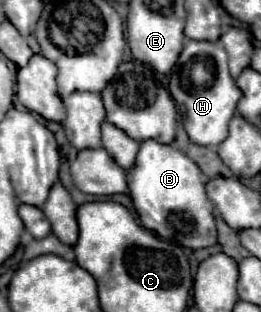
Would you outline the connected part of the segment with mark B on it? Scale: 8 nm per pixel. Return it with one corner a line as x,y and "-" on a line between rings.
146,140
140,144
134,166
136,168
128,176
128,188
138,216
146,228
152,228
152,232
164,240
178,242
192,250
216,242
216,222
212,214
214,204
208,200
204,190
206,176
184,152
156,140

